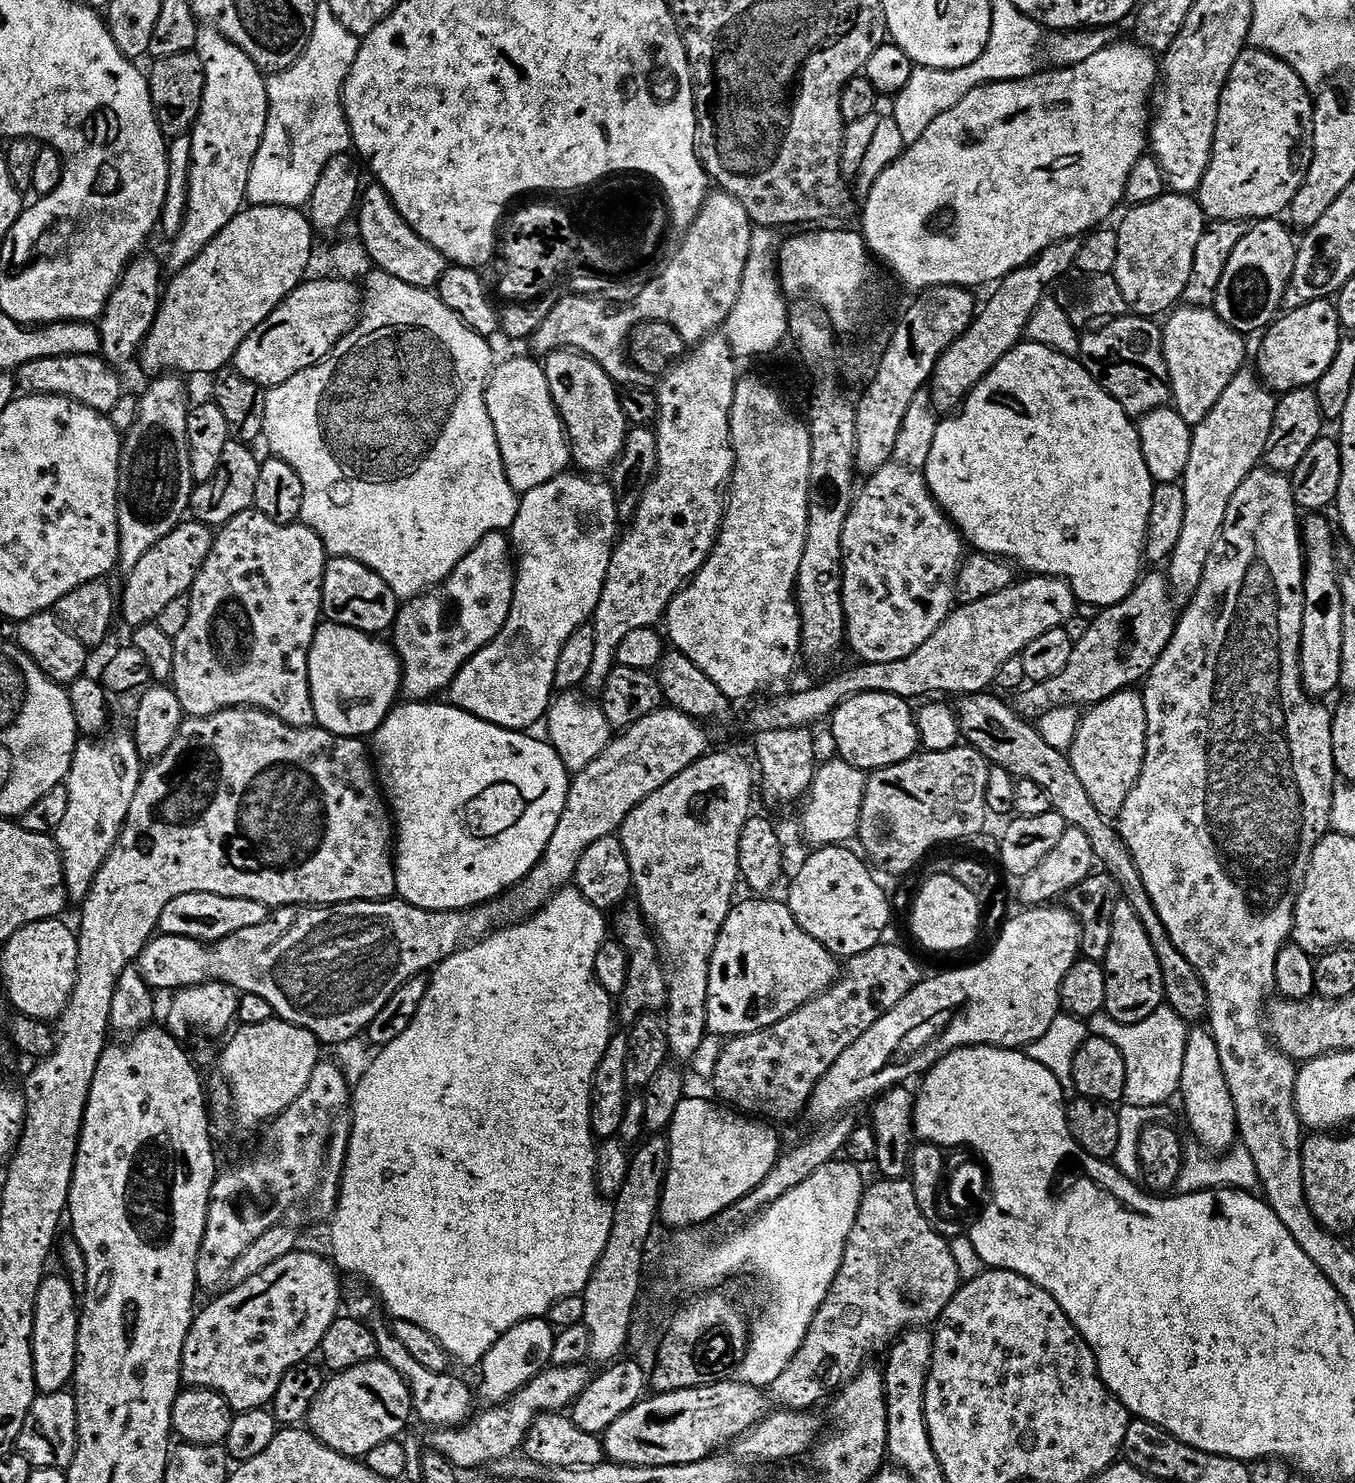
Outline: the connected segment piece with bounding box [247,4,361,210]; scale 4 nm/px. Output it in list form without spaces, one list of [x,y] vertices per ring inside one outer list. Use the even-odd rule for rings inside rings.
[[[327,4],[319,5],[314,14],[313,31],[309,38],[307,35],[304,50],[301,49],[295,63],[271,75],[274,77],[266,84],[269,112],[265,136],[249,172],[247,203],[252,206],[303,209],[314,196],[327,165],[336,157],[349,153],[354,144],[354,132],[343,109],[343,88],[356,62],[361,37],[346,28]]]

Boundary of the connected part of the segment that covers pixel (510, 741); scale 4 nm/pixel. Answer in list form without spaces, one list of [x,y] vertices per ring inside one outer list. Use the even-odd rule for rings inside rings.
[[[414,700],[411,701],[412,704],[397,705],[383,720],[379,730],[373,733],[370,748],[374,753],[374,768],[381,793],[390,805],[390,812],[394,817],[394,867],[399,899],[404,899],[410,907],[421,908],[424,912],[451,914],[467,912],[480,905],[491,905],[526,880],[533,868],[537,867],[536,852],[540,852],[540,844],[548,840],[548,832],[552,832],[552,820],[556,820],[556,812],[564,812],[570,802],[564,799],[564,768],[560,768],[560,760],[556,760],[552,752],[544,752],[544,748],[536,748],[536,744],[520,744],[513,733],[476,717],[458,704],[436,702],[438,701]]]

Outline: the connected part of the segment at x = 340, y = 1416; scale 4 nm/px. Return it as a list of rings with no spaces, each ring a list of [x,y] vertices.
[[[373,1362],[335,1373],[313,1401],[306,1417],[306,1425],[313,1432],[311,1435],[330,1450],[343,1456],[365,1458],[387,1440],[397,1439],[401,1435],[399,1432],[407,1426],[408,1419],[413,1419],[413,1416],[414,1409],[407,1380],[388,1363]]]

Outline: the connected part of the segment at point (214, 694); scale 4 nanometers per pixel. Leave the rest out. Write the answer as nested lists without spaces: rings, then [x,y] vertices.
[[[245,514],[235,516],[236,532],[264,532],[264,536],[256,536],[252,540],[256,556],[241,556],[236,560],[236,568],[232,568],[232,588],[236,588],[237,604],[223,604],[222,610],[218,610],[214,618],[214,626],[189,626],[175,635],[175,663],[172,665],[171,683],[180,699],[183,701],[183,711],[188,714],[203,714],[214,716],[219,709],[235,708],[236,705],[245,705],[248,703],[253,708],[261,708],[265,712],[276,714],[282,721],[289,726],[295,726],[298,729],[313,727],[316,724],[316,715],[312,709],[312,695],[310,694],[309,684],[309,654],[312,649],[312,643],[316,641],[317,631],[322,623],[320,611],[324,608],[324,571],[328,568],[330,557],[324,547],[320,535],[309,528],[303,522],[296,524],[275,524],[268,516],[252,516]]]

